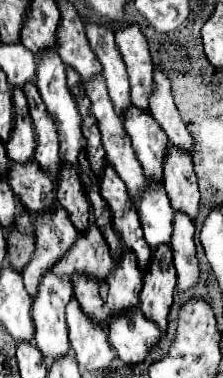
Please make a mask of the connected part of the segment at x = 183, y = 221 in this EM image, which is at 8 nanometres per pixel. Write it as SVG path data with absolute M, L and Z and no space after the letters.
M175 211L171 249L173 265L177 269L177 287L179 291L187 291L195 285L199 277L199 263L195 255L195 227L187 213Z

